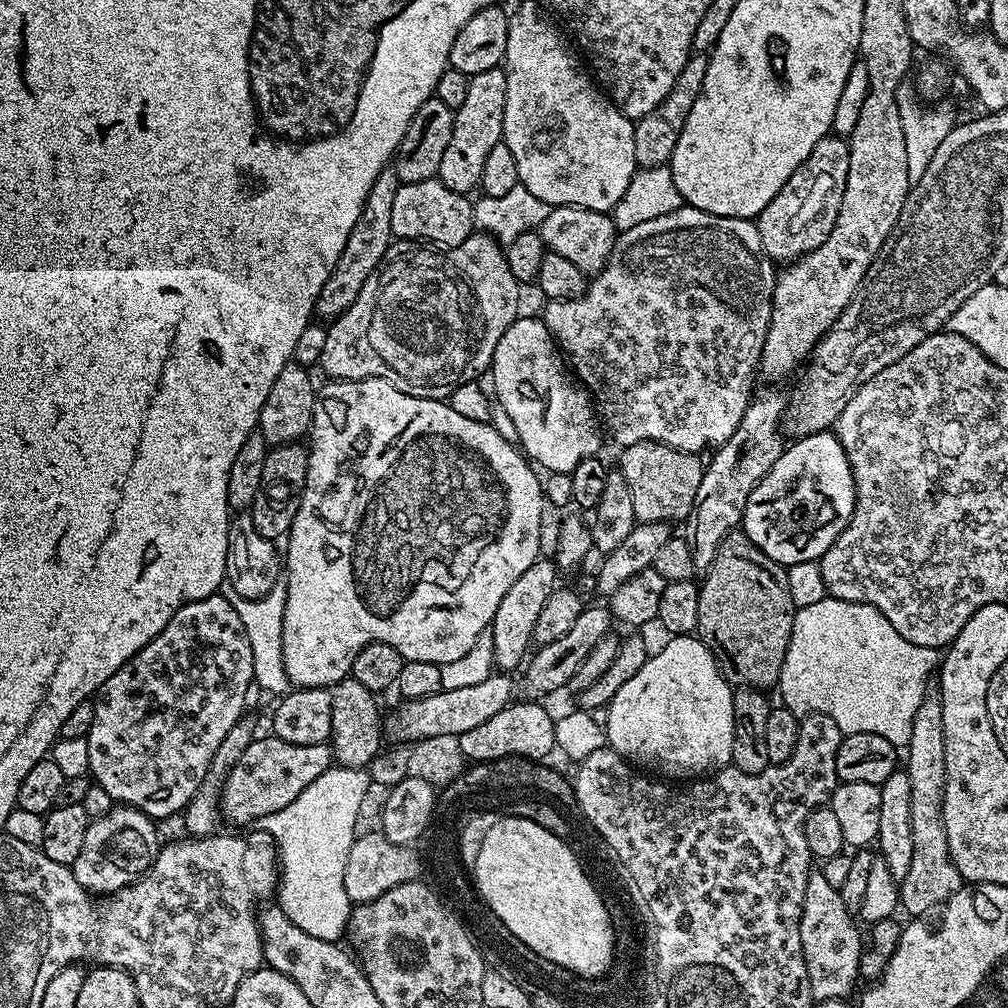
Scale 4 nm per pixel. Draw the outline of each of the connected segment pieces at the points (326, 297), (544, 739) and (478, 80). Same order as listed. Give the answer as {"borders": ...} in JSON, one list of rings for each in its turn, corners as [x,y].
{"borders":[[[[392,166],[384,168],[382,174],[378,174],[378,178],[374,178],[374,186],[370,186],[370,194],[362,206],[362,214],[358,218],[356,229],[352,231],[350,238],[346,238],[346,246],[342,250],[338,262],[334,266],[330,278],[326,278],[326,286],[322,286],[322,290],[318,294],[315,310],[317,317],[341,316],[354,302],[354,298],[358,298],[362,286],[366,286],[366,278],[370,278],[370,274],[374,274],[374,270],[382,262],[388,245],[394,240],[390,226],[390,210],[394,206],[394,194],[400,189],[400,186],[396,169]]],[[[513,702],[494,718],[486,718],[482,726],[466,730],[459,736],[461,750],[472,762],[500,760],[505,756],[522,756],[531,760],[543,761],[556,748],[554,716],[540,704],[519,704]]],[[[503,67],[491,68],[490,70],[482,70],[482,74],[471,77],[468,82],[468,89],[466,90],[466,102],[462,102],[460,108],[455,109],[452,118],[452,133],[450,134],[450,146],[446,146],[446,154],[442,154],[442,166],[438,173],[440,179],[450,190],[455,192],[463,192],[465,194],[471,193],[471,188],[475,189],[479,185],[482,178],[482,166],[486,166],[486,158],[490,155],[490,150],[494,150],[494,146],[501,143],[504,135],[504,111],[506,110],[506,74]]]]}

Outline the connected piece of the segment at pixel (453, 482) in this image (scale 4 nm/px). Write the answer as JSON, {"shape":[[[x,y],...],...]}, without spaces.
{"shape":[[[338,380],[328,382],[328,385],[324,389],[321,387],[316,398],[316,405],[312,408],[311,436],[312,444],[310,443],[310,447],[308,448],[306,486],[300,499],[298,514],[294,514],[292,529],[288,531],[286,537],[286,543],[288,543],[288,556],[286,552],[286,576],[288,572],[286,587],[288,593],[286,594],[284,625],[282,626],[282,654],[284,655],[284,669],[289,681],[296,688],[331,689],[332,685],[338,683],[340,680],[349,679],[352,667],[354,666],[354,658],[367,644],[373,644],[375,640],[394,646],[394,650],[398,650],[398,654],[404,657],[405,661],[413,660],[414,662],[430,662],[441,665],[446,662],[454,662],[458,658],[465,656],[470,650],[470,646],[474,646],[474,642],[478,642],[489,631],[492,619],[498,611],[499,603],[502,602],[502,598],[505,597],[510,586],[530,568],[532,563],[541,559],[540,531],[544,528],[544,508],[546,509],[546,501],[544,499],[541,477],[539,475],[536,477],[537,469],[533,467],[528,457],[524,455],[523,451],[517,445],[506,442],[506,438],[502,438],[502,434],[498,434],[498,430],[491,422],[484,423],[482,421],[475,421],[474,418],[462,418],[462,414],[458,414],[458,410],[454,410],[448,403],[442,400],[423,400],[417,396],[402,394],[402,390],[398,390],[395,384],[391,384],[389,380]]]}

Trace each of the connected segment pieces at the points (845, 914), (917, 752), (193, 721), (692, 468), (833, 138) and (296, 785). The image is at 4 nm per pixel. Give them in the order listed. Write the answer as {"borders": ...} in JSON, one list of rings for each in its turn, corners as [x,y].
{"borders":[[[[823,870],[809,871],[806,894],[800,907],[800,933],[813,1001],[843,1000],[858,981],[862,932],[860,934],[856,929],[855,923],[854,916],[843,905],[839,888],[826,882]]],[[[930,686],[925,690],[921,704],[914,713],[914,730],[910,734],[910,742],[906,749],[908,765],[906,771],[910,778],[910,830],[914,830],[914,858],[910,862],[910,870],[906,870],[906,878],[899,881],[900,908],[908,911],[912,918],[924,918],[931,908],[939,909],[947,904],[949,898],[962,886],[962,881],[954,862],[950,858],[950,846],[946,842],[944,829],[944,787],[946,786],[946,738],[942,726],[942,698],[940,689]]],[[[219,594],[183,604],[174,614],[174,618],[166,622],[163,630],[145,648],[138,650],[138,654],[131,656],[118,671],[110,674],[110,678],[106,678],[104,685],[96,691],[92,700],[94,722],[86,737],[89,746],[88,771],[91,779],[102,790],[106,790],[106,794],[110,794],[112,801],[140,808],[147,816],[161,818],[160,816],[172,816],[175,812],[176,815],[183,813],[191,802],[192,795],[198,790],[202,778],[206,778],[210,758],[214,758],[214,750],[218,750],[222,738],[226,738],[226,734],[230,734],[232,727],[245,715],[244,703],[248,700],[248,687],[253,687],[253,684],[254,658],[250,650],[250,638],[244,633],[244,623],[242,618],[238,618],[238,610],[234,610],[234,606],[230,606],[226,597]]],[[[653,440],[627,445],[621,452],[624,453],[618,470],[626,478],[626,486],[630,486],[630,498],[634,498],[634,514],[639,523],[687,521],[691,517],[706,467],[697,453],[683,452]]],[[[835,134],[823,136],[818,146],[810,150],[810,158],[806,158],[806,162],[802,162],[800,168],[790,174],[790,182],[786,182],[786,186],[774,194],[770,206],[766,206],[755,221],[769,260],[795,262],[826,242],[836,224],[842,194],[846,194],[846,174],[850,174],[847,139]]],[[[275,734],[267,735],[261,740],[260,737],[253,739],[252,744],[246,746],[242,758],[238,758],[230,770],[220,794],[223,815],[228,815],[236,824],[248,824],[252,818],[259,820],[290,806],[290,802],[294,802],[294,798],[298,798],[314,778],[326,774],[326,770],[333,767],[334,757],[328,744],[298,746],[279,740]]]]}

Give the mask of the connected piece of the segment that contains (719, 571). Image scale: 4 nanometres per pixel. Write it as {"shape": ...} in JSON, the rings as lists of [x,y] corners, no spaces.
{"shape":[[[737,530],[720,543],[712,565],[703,573],[704,584],[699,585],[700,597],[696,605],[698,614],[694,621],[694,632],[698,639],[712,651],[712,657],[729,684],[742,688],[759,688],[779,685],[782,662],[790,646],[790,634],[796,617],[796,605],[791,600],[787,585],[785,565],[775,564],[758,546],[750,542],[743,530]]]}

